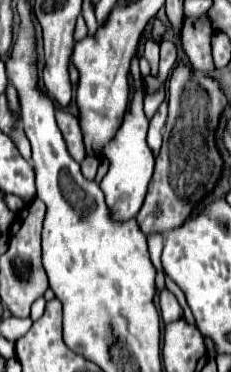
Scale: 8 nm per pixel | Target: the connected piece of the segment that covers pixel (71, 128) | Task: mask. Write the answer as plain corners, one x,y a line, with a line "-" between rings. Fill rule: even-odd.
56,108
56,120
58,120
58,128
70,148
70,156
76,160
76,162
82,162
84,156
86,156
86,150
84,150
84,142
82,142
82,132
80,132
80,124
78,124
78,118
72,116
70,112
66,110
60,110

